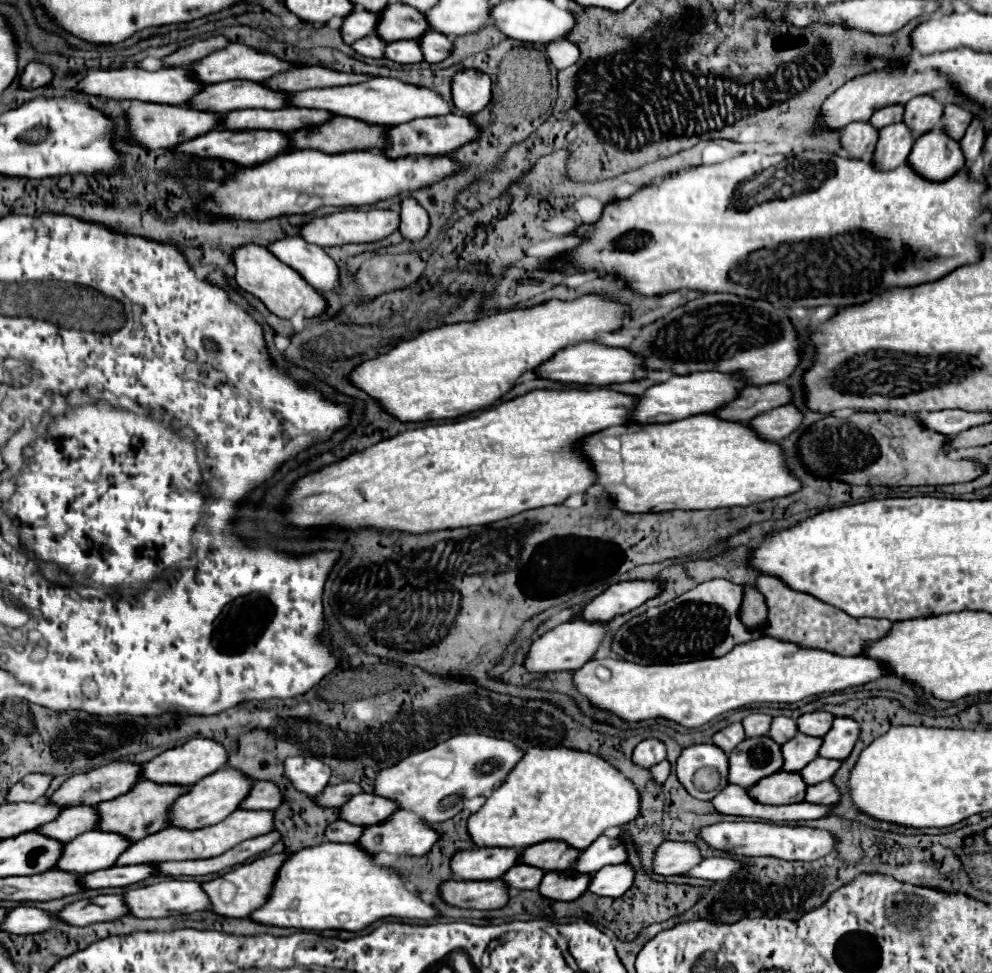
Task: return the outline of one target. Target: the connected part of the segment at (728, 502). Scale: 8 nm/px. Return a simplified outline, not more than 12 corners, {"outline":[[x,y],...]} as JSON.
{"outline":[[714,413],[582,445],[628,513],[804,487],[780,443]]}

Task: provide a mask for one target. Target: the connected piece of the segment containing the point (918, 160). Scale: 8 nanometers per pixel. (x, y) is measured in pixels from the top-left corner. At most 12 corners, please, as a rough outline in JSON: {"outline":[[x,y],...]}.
{"outline":[[944,127],[920,135],[908,163],[930,181],[966,165],[960,141]]}

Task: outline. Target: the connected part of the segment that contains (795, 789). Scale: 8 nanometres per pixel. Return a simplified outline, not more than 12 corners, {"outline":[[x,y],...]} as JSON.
{"outline":[[778,771],[750,789],[768,805],[804,801],[800,773]]}

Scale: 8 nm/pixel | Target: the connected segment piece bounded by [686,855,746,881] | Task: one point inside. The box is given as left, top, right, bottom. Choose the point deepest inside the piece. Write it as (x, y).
(716, 868)

